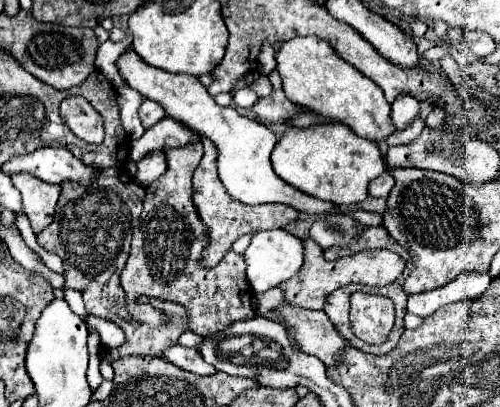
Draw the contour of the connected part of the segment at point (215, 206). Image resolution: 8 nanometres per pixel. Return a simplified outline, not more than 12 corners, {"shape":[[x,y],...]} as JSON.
{"shape":[[202,138],[194,206],[208,226],[201,264],[215,267],[252,230],[300,218],[284,204],[246,206],[216,172],[216,146]]}

